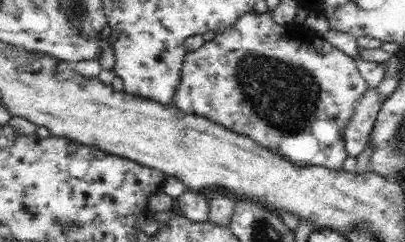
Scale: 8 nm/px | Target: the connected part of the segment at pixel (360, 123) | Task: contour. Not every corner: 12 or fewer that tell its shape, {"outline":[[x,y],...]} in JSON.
{"outline":[[367,89],[347,132],[350,156],[361,154],[378,120],[377,90]]}

